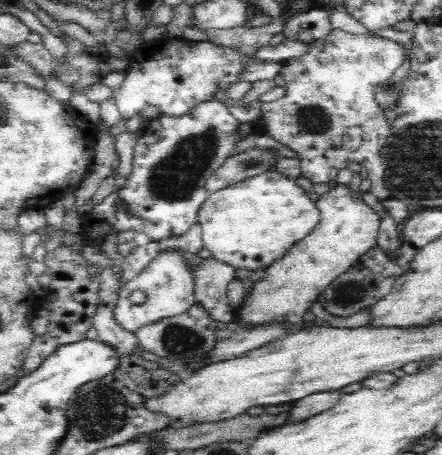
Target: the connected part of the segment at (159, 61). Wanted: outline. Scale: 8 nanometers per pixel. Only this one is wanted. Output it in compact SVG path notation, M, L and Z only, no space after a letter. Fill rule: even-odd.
M184 37L142 41L130 56L127 73L120 88L114 90L115 103L122 120L132 118L145 106L156 106L166 116L184 116L203 102L214 100L220 90L242 81L250 60L284 62L287 58L306 54L309 44L286 39L280 44L266 43L251 55L224 45L210 42L192 42Z

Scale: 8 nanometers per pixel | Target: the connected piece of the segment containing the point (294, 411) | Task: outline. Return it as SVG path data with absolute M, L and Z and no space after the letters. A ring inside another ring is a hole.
M339 389L315 392L305 396L291 404L290 418L285 423L294 424L294 422L303 421L308 417L320 414L320 412L336 406L344 396L344 392L340 392Z

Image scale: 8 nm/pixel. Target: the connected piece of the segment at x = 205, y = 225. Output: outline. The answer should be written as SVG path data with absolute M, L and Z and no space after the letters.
M278 169L269 170L264 174L209 193L208 199L200 206L197 216L197 223L202 227L203 247L211 252L211 256L217 258L219 262L234 266L235 269L248 271L270 267L298 240L302 240L312 232L320 222L320 211L316 209L315 202L298 184L294 183L294 179L278 173Z

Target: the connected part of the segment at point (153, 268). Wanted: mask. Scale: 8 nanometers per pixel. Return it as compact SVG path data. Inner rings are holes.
M178 252L159 253L140 275L134 276L126 284L121 285L120 298L116 302L116 308L113 309L116 321L120 323L126 330L136 333L136 330L142 325L162 320L171 316L176 316L186 312L192 305L196 303L194 296L194 286L196 286L196 278L194 275L193 264ZM140 290L144 292L146 298L142 304L133 306L129 302L132 292Z

